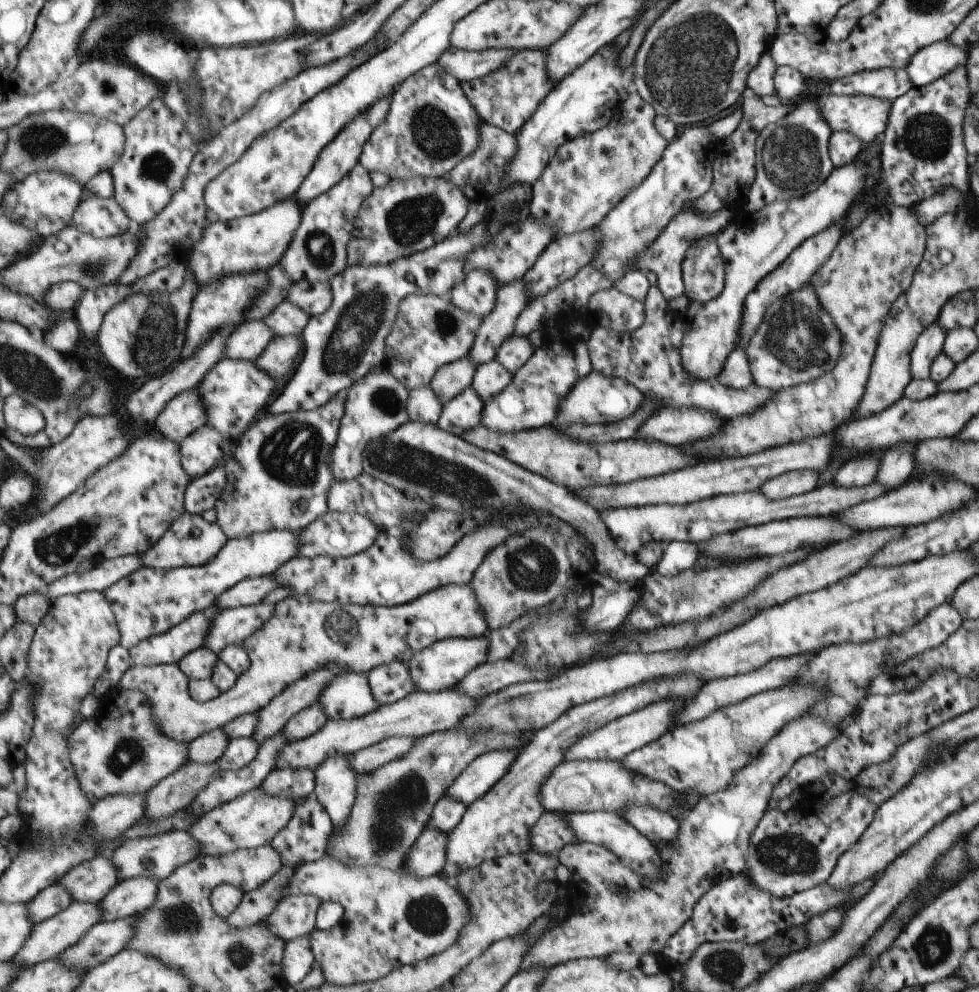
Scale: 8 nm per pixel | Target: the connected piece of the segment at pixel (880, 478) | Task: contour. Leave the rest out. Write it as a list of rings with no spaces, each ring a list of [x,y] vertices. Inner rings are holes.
[[[911,444],[891,446],[889,452],[879,460],[875,482],[883,488],[895,488],[903,484],[913,472],[913,458],[911,458]]]

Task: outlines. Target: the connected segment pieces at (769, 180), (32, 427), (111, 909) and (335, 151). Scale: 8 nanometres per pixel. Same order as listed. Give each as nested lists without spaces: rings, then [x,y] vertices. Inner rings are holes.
[[[814,92],[801,98],[796,107],[785,114],[781,120],[767,124],[754,142],[756,149],[755,180],[745,198],[745,202],[751,204],[751,210],[757,210],[763,204],[769,204],[773,200],[793,200],[807,192],[813,192],[819,184],[822,184],[823,180],[834,170],[827,156],[827,140],[831,132],[829,126],[819,116],[819,110],[814,101]]]
[[[7,396],[3,401],[3,418],[9,428],[23,436],[35,436],[45,430],[47,420],[37,406],[25,402],[22,396]]]
[[[137,876],[123,880],[101,901],[105,908],[104,921],[138,916],[149,910],[159,896],[161,880]]]
[[[387,96],[381,100],[380,103],[375,104],[373,108],[369,108],[369,112],[365,112],[363,116],[349,124],[341,134],[333,140],[333,142],[325,148],[322,152],[320,159],[317,160],[312,172],[305,178],[304,184],[301,184],[300,191],[295,195],[295,200],[299,202],[299,206],[304,209],[315,200],[332,190],[349,172],[352,172],[359,164],[361,156],[363,155],[363,148],[368,141],[372,139],[373,132],[384,123],[385,118],[389,115],[391,109],[392,96]]]

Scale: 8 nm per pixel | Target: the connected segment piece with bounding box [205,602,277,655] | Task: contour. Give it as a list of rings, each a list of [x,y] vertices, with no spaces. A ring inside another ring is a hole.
[[[263,602],[219,612],[211,620],[205,648],[219,655],[229,644],[244,645],[245,640],[253,636],[253,632],[261,631],[269,623],[269,618],[275,614],[276,609],[276,604]]]

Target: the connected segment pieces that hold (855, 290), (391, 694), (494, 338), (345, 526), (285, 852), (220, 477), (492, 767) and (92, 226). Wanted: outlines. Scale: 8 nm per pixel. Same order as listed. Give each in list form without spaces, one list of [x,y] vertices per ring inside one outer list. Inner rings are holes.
[[[879,204],[874,210],[871,210],[855,228],[849,232],[844,232],[837,246],[825,263],[813,272],[809,278],[808,286],[813,288],[817,302],[825,312],[833,318],[833,324],[837,326],[841,334],[841,352],[836,361],[835,367],[829,372],[821,374],[816,380],[797,384],[792,388],[780,389],[773,391],[773,396],[765,400],[765,404],[757,404],[749,416],[735,416],[734,418],[725,419],[725,426],[715,434],[715,438],[703,438],[703,440],[693,440],[687,447],[679,445],[683,452],[691,452],[695,456],[747,456],[753,452],[761,452],[773,446],[781,446],[785,442],[799,442],[803,438],[811,436],[821,436],[821,434],[831,434],[833,426],[837,426],[843,418],[847,418],[853,408],[857,406],[863,386],[869,374],[869,366],[873,360],[873,352],[877,345],[877,334],[883,328],[883,320],[890,312],[890,305],[906,289],[910,289],[912,277],[921,262],[923,250],[925,247],[924,228],[919,225],[916,216],[907,208],[895,206],[895,204]]]
[[[407,663],[377,666],[368,675],[371,691],[381,707],[394,704],[417,691]]]
[[[513,280],[499,286],[493,309],[482,319],[467,358],[477,365],[494,359],[496,351],[513,332],[515,318],[531,300],[525,290],[525,280]]]
[[[330,511],[321,516],[316,523],[304,530],[304,539],[301,540],[301,552],[298,557],[307,556],[333,556],[336,558],[348,558],[369,550],[376,544],[381,536],[383,528],[379,528],[371,518],[358,513],[341,513]]]
[[[314,795],[300,801],[300,807],[293,814],[291,822],[280,835],[276,836],[271,846],[281,856],[282,865],[295,868],[307,862],[329,858],[329,847],[332,846],[332,836],[335,831],[328,810]]]
[[[221,465],[205,476],[193,479],[185,492],[185,511],[202,516],[215,509],[228,484],[226,472],[225,465]]]
[[[521,748],[501,750],[501,752],[485,752],[474,758],[465,766],[459,776],[449,784],[443,792],[443,797],[447,794],[451,800],[461,802],[467,806],[483,797],[487,790],[508,772],[509,766],[513,763],[513,758],[519,754]]]
[[[92,194],[77,208],[72,224],[83,234],[95,238],[117,237],[126,234],[134,223],[115,198],[105,199]]]

